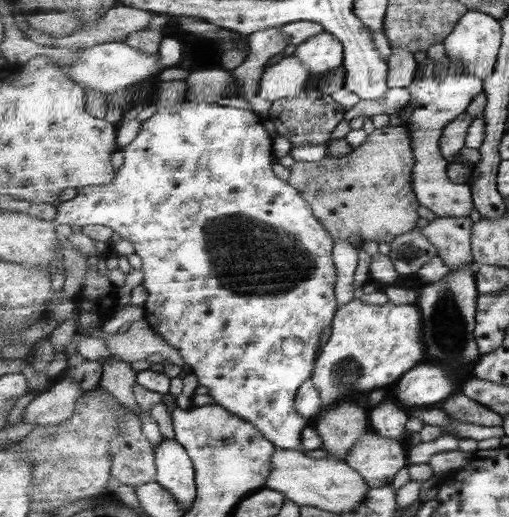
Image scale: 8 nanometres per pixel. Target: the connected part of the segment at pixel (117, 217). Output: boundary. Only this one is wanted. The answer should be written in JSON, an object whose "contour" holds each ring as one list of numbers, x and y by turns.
{"contour":[[185,99,180,105,175,105,174,107,169,107,167,109,158,110,153,116,149,117,146,121,141,123,140,131,137,134,136,138,132,142,124,147,122,150,124,152,124,163,120,166,118,170,118,176,115,177,115,180,111,184,99,185,99,186,85,186,79,187,77,189,78,194,75,198,67,200,65,202,58,202,56,204,57,213,55,215,54,221,56,224,67,224,69,227,76,224,77,226,91,226,91,224,101,224,103,226,109,226,113,229,121,238,129,240,134,248,135,253,142,260,142,272,144,273,144,278,142,281,142,286,147,290,148,298,144,304,146,310,147,320,152,329,155,329,167,343,171,344,173,347,177,347,177,350,181,352,185,363,190,367,192,374,196,375,199,378,200,386,206,387,208,389,208,394,213,398,215,403,219,404,221,407,225,407,227,410,237,414,249,422,252,426,255,426,264,436,267,438,267,441,275,444,277,449,285,450,298,450,301,448,301,443,303,439,303,430,312,426,312,422,308,422,301,413,298,411,296,402,298,401,297,392,301,389,301,386,310,381,312,375,314,374,314,369,316,366,316,360,318,357,317,348,321,344,321,336,325,332,327,326,332,326,335,315,338,312,337,309,337,292,335,292,335,287,337,287,337,264,335,264,335,258,333,258,335,250,335,242,332,238,330,231,327,230,326,226,323,226,323,222,319,220,318,216,314,214,313,208,311,208,310,202,307,202,307,199,291,184,286,180,280,180,275,176,273,172,273,138,267,132,265,128,265,118,261,115,258,115,252,109,240,109,233,108,231,106,218,105,216,103,195,103,190,102]]}

